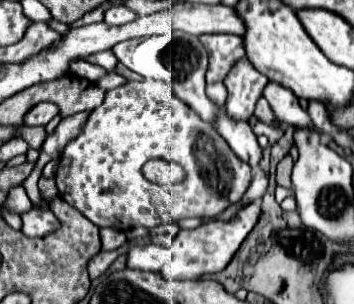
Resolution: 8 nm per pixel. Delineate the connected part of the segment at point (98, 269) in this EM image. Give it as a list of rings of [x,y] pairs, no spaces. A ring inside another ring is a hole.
[[[125,243],[113,251],[100,251],[88,263],[87,271],[91,280],[101,276],[120,255],[126,255],[134,244]]]

